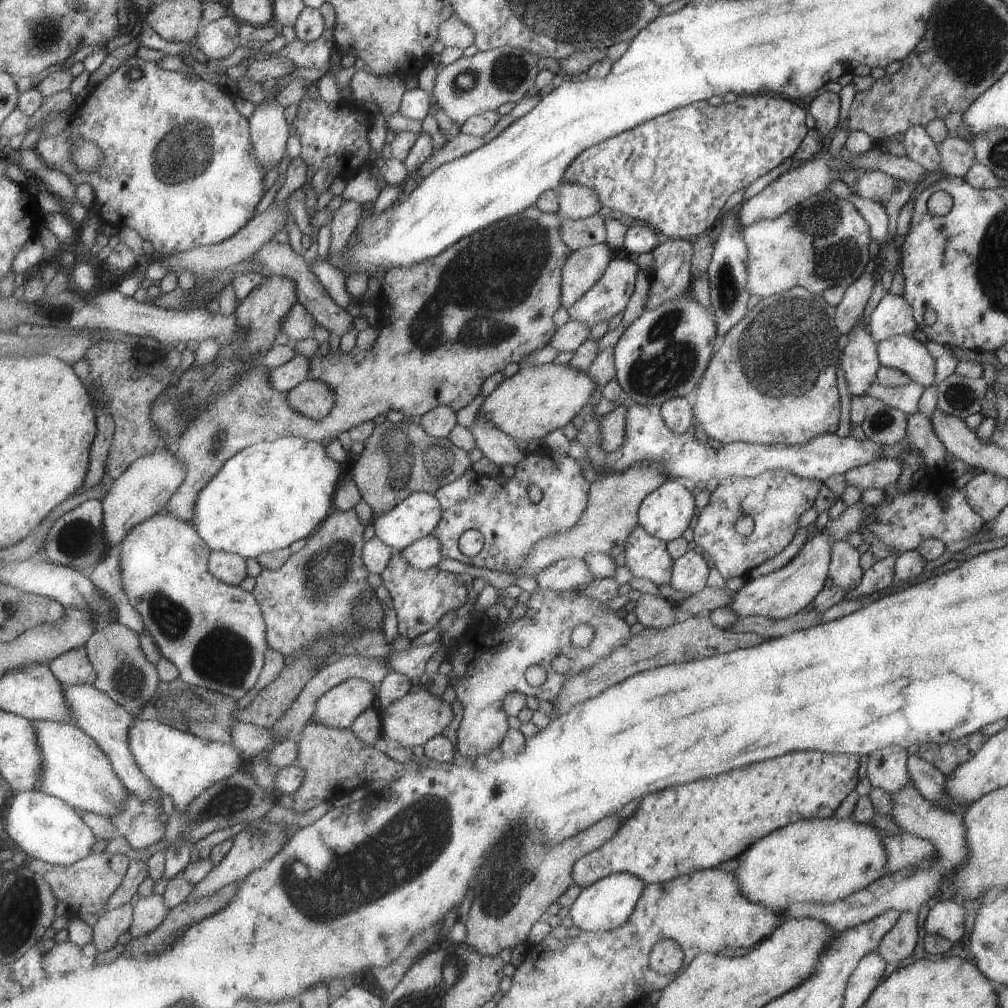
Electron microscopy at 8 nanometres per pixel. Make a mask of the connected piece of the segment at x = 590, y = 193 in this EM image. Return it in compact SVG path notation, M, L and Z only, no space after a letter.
M565 180L558 192L561 194L561 212L574 220L596 215L602 208L597 193L581 184Z

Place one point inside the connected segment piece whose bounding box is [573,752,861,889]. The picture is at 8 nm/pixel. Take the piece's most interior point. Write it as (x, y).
(673, 833)

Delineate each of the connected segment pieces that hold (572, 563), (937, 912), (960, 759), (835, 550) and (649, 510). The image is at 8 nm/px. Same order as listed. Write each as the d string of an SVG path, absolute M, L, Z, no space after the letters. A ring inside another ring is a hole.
M583 558L562 559L537 576L537 582L544 588L566 592L582 585L588 585L596 578Z
M945 897L932 906L929 911L925 921L925 932L940 935L950 942L958 942L966 934L965 916L966 910L963 904Z
M976 731L944 744L922 743L917 755L925 761L932 762L946 776L953 773L958 765L969 761L987 738L980 731Z
M834 541L831 544L829 577L835 585L852 590L860 584L864 574L859 563L860 557L861 555L848 541Z
M672 478L662 483L654 492L646 495L640 506L640 524L646 532L654 538L664 542L673 541L682 537L684 531L690 526L692 516L698 513L695 503L695 492L690 492L679 479Z

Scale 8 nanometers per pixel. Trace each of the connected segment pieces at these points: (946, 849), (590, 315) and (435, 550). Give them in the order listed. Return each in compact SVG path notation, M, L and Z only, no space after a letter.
M913 784L895 790L891 794L891 801L893 804L891 815L899 828L933 842L939 852L939 856L948 858L952 862L954 869L961 865L961 862L967 857L967 844L962 816L956 813L948 813L942 808L938 808L936 804L926 800Z
M614 256L613 260L609 262L605 273L601 276L601 280L584 294L578 304L568 308L567 312L570 314L570 318L583 322L591 329L599 322L610 321L613 316L625 310L630 297L634 294L636 274L640 270L634 262L634 256L628 257L616 258Z
M436 534L423 538L409 546L402 554L416 568L428 570L432 567L438 567L442 564L445 556L443 553L444 543Z

